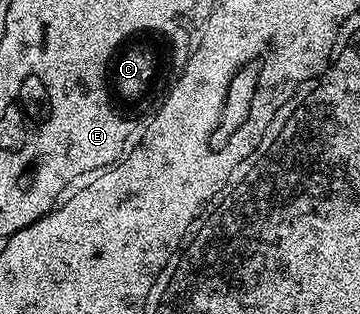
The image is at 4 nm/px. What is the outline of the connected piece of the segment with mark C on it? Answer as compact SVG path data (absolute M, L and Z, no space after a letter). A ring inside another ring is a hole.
M154 27L136 29L134 35L125 39L122 45L112 45L108 61L104 61L104 94L112 98L112 106L120 121L128 121L128 125L137 130L141 128L141 118L134 115L132 105L138 104L147 95L151 85L171 86L178 69L172 60L184 52L181 45L176 45L176 37L172 37L168 29Z

